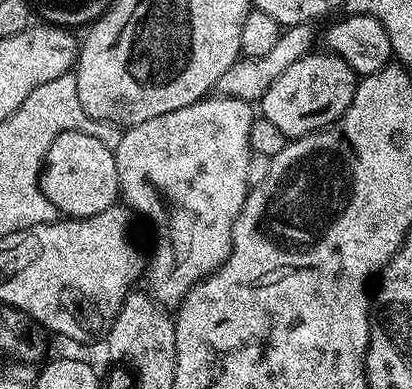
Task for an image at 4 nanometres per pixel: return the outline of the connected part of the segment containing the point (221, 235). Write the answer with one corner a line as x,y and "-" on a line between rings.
216,95
182,110
131,125
115,150
118,174
122,177
123,203
132,210
160,207
156,245
152,248
152,257
149,255
146,260
146,288
161,306
179,305
195,284
228,261
232,252
232,227
250,191
248,167
254,155
250,146
253,105
236,96

